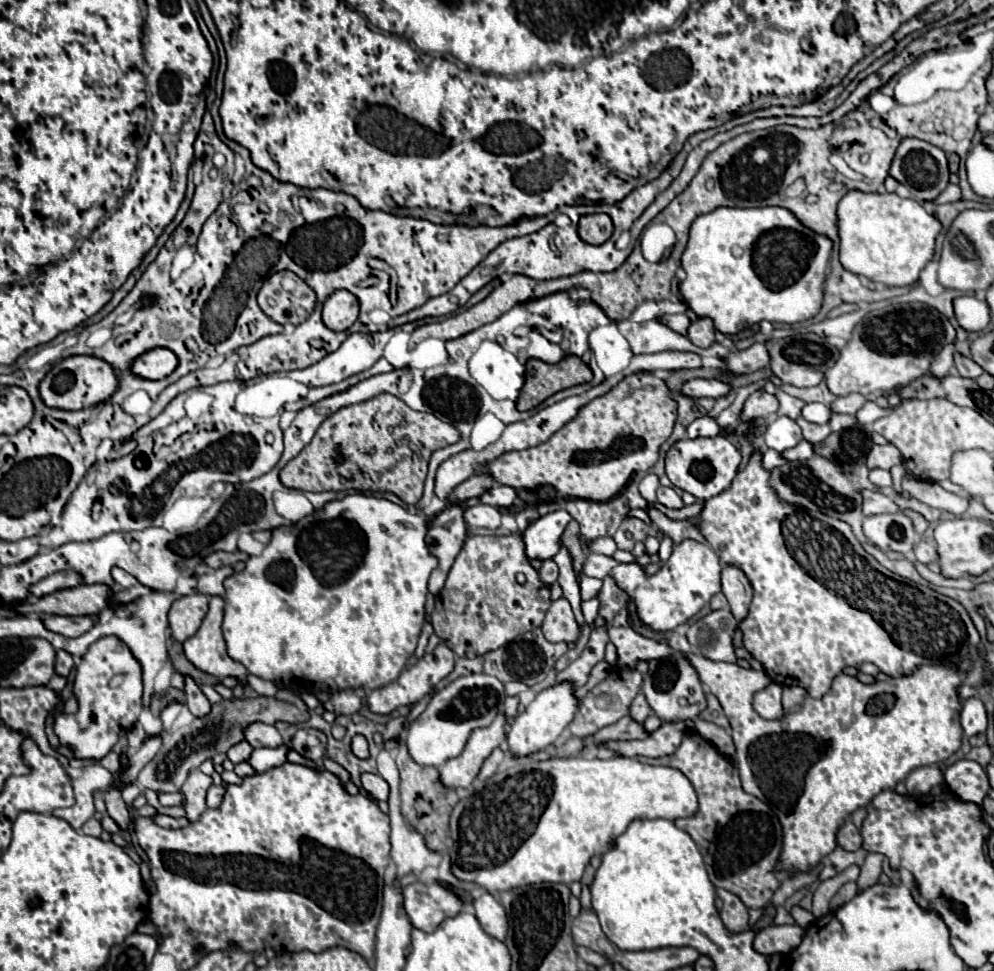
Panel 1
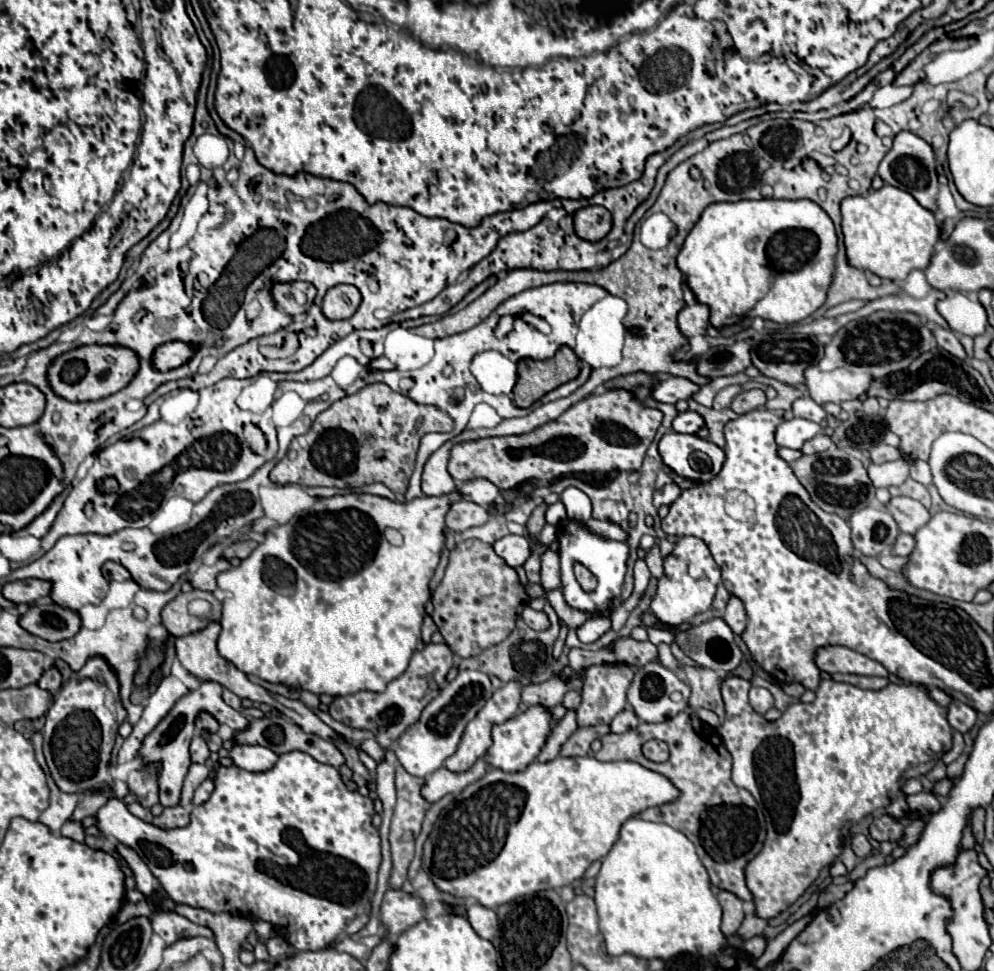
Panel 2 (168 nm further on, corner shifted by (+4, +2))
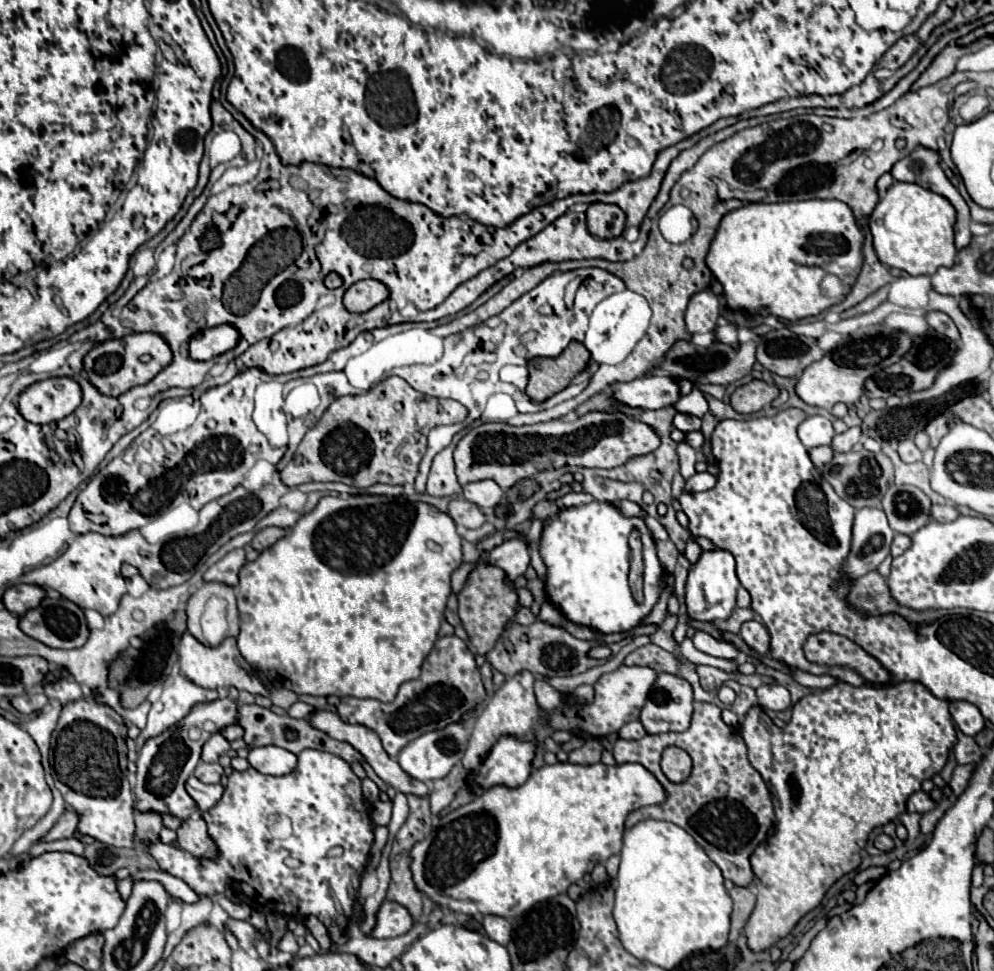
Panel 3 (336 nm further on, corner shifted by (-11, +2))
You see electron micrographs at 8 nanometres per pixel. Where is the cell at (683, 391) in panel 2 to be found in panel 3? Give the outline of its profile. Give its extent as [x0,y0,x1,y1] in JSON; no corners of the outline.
[611,375,681,409]

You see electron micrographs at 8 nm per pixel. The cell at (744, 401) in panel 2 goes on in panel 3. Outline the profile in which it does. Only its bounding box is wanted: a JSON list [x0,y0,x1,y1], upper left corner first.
[731,381,779,415]

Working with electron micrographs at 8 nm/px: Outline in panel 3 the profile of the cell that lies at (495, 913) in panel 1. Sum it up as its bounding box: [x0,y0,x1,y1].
[483,915,511,945]

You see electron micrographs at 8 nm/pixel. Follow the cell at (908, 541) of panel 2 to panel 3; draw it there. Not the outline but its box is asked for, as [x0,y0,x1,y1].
[891,535,911,557]

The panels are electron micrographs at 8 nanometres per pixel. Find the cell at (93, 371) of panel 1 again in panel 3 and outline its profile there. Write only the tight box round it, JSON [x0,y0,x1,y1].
[83,333,171,397]

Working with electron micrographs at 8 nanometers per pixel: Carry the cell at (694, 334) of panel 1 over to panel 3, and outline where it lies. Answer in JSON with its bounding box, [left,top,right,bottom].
[684,291,721,335]

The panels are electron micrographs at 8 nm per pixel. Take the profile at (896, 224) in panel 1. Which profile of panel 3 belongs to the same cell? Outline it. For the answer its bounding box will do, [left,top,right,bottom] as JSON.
[869,183,955,275]

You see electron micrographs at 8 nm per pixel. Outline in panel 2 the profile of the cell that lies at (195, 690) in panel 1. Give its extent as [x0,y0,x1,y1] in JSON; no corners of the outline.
[196,713,218,733]

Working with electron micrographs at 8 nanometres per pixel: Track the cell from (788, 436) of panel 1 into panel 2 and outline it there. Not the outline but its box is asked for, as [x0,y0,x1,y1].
[776,419,822,449]

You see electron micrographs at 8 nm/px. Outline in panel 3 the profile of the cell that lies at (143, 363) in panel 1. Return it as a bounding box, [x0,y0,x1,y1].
[189,325,239,361]

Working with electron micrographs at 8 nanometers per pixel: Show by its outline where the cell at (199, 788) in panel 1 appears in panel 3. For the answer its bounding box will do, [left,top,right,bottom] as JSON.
[193,763,223,783]

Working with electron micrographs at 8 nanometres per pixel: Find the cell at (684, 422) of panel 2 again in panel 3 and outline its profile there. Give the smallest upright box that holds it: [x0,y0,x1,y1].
[673,413,701,433]

